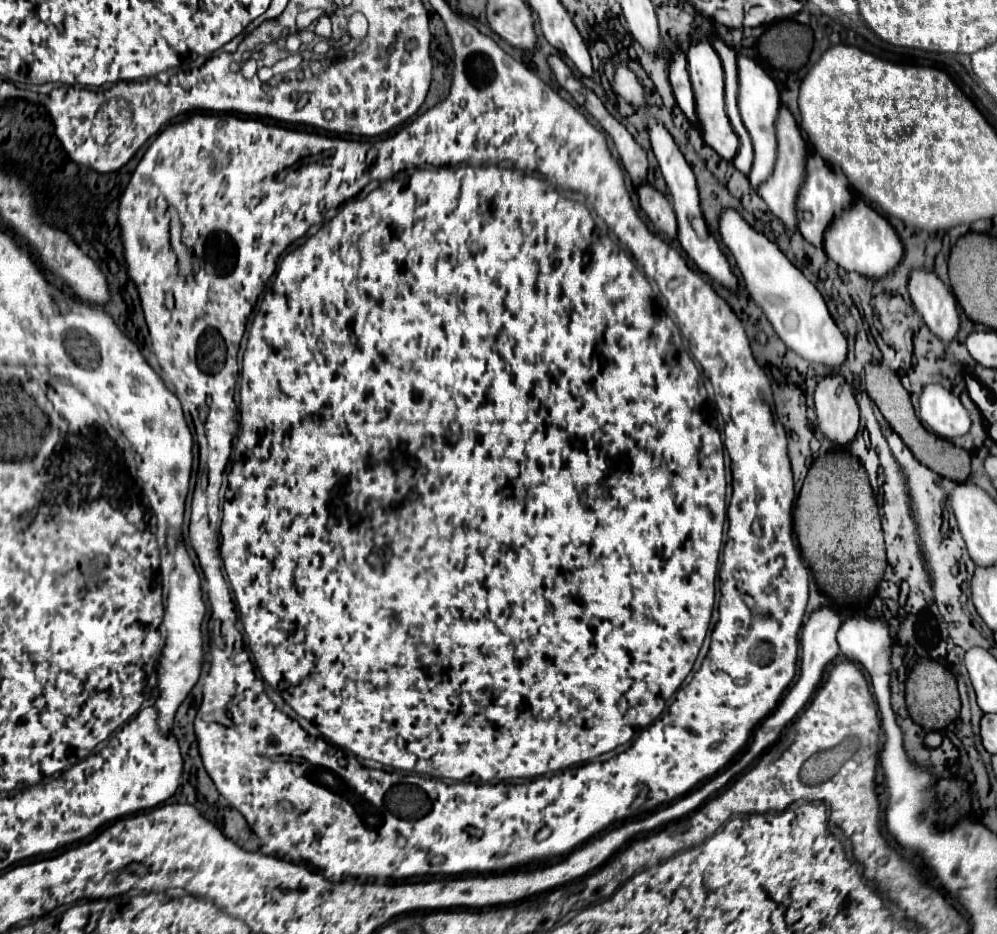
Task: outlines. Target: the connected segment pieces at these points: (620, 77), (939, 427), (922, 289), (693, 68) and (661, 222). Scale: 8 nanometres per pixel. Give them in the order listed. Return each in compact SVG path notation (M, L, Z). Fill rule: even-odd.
M616 64L616 92L626 98L630 104L644 106L644 88L638 82L636 74L626 68L626 64Z
M930 384L922 390L920 420L944 440L966 436L970 430L970 416L966 408L940 384Z
M912 270L908 292L914 308L924 318L926 326L944 342L950 342L960 328L956 302L952 292L938 280L934 272Z
M692 38L690 48L686 52L686 60L688 60L690 82L692 82L696 104L698 104L700 128L702 128L702 134L704 134L702 138L724 160L732 160L734 154L736 154L736 150L738 150L738 136L734 134L734 130L730 126L730 120L726 116L726 106L724 106L724 70L722 70L720 58L718 58L718 54L714 52L714 48L710 46L708 40Z
M648 182L638 186L638 198L640 198L640 208L646 212L646 216L656 226L656 230L664 232L670 238L676 238L678 226L670 200Z

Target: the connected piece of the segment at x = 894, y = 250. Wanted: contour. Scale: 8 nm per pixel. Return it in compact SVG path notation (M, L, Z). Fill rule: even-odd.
M856 198L848 206L848 210L834 216L828 230L824 232L824 250L846 271L874 278L886 276L890 270L898 266L902 258L902 242L894 228L888 224L886 218L874 212L862 198Z

